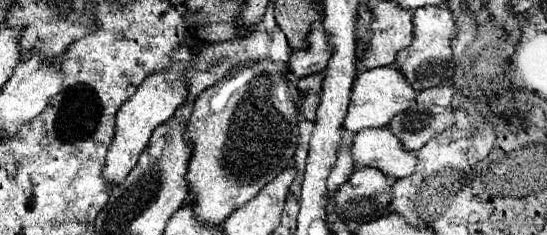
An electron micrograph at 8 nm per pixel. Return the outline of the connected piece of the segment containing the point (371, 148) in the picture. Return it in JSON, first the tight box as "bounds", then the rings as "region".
{"bounds":[351,129,415,179],"region":[[[363,129],[353,135],[351,157],[357,167],[373,167],[391,179],[409,177],[415,169],[415,155],[401,149],[389,129]]]}

